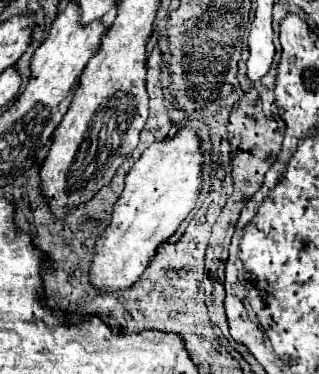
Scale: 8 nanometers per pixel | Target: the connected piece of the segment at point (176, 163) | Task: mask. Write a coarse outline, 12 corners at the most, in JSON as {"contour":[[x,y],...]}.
{"contour":[[201,139],[153,143],[125,177],[89,281],[131,287],[195,207]]}

